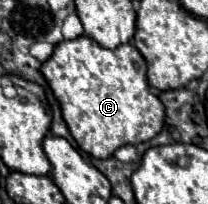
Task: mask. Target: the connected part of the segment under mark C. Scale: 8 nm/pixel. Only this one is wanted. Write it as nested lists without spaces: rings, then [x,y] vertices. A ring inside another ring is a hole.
[[[85,35],[55,45],[53,55],[41,65],[41,73],[61,105],[63,121],[67,123],[73,139],[85,153],[89,153],[95,159],[107,159],[113,155],[115,149],[127,143],[131,145],[143,143],[161,131],[165,115],[163,103],[159,103],[159,97],[149,91],[145,71],[147,71],[145,59],[131,43],[119,45],[117,49],[105,49]]]

